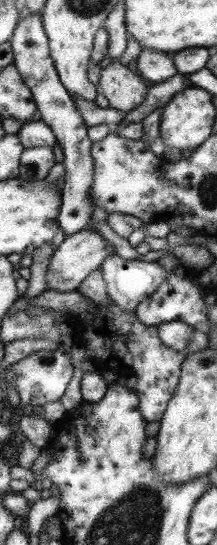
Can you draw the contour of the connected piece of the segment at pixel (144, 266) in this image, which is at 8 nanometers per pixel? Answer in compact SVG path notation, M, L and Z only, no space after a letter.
M109 253L100 264L107 298L114 305L132 311L142 299L148 299L170 273L151 257L124 260Z

